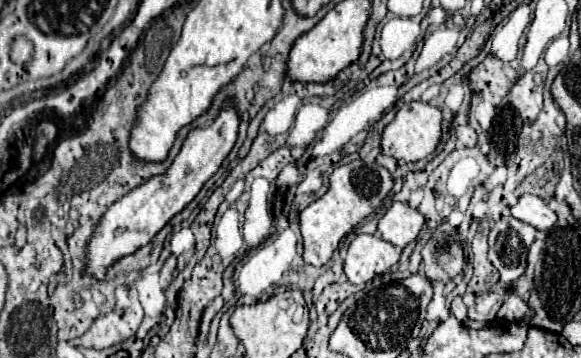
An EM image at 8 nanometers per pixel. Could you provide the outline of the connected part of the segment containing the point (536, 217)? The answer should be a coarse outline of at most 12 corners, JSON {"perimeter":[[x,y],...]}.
{"perimeter":[[522,195],[512,215],[536,229],[550,229],[556,213],[538,195]]}

